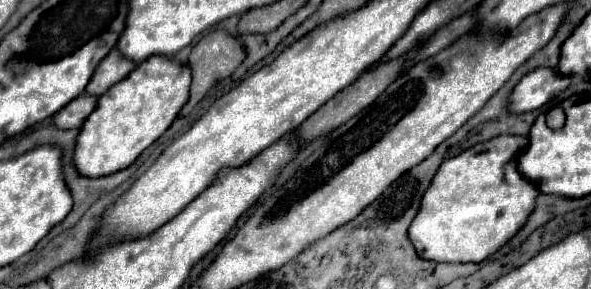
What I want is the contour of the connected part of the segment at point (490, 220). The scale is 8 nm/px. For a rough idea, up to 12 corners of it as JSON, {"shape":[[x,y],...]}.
{"shape":[[523,137],[441,165],[409,229],[419,257],[481,263],[539,189]]}

